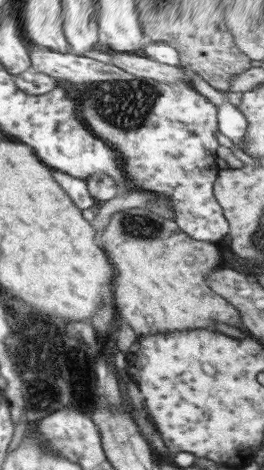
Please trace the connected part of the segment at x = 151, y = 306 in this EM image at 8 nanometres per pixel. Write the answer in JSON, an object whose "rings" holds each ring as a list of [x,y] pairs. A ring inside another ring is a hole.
{"rings":[[[125,209],[115,213],[98,232],[100,243],[111,257],[117,276],[113,281],[116,320],[127,323],[136,336],[173,333],[183,329],[211,329],[215,323],[225,323],[242,330],[240,313],[226,299],[211,290],[207,283],[207,275],[219,265],[219,253],[215,245],[190,239],[174,220],[163,219],[145,209]]]}

